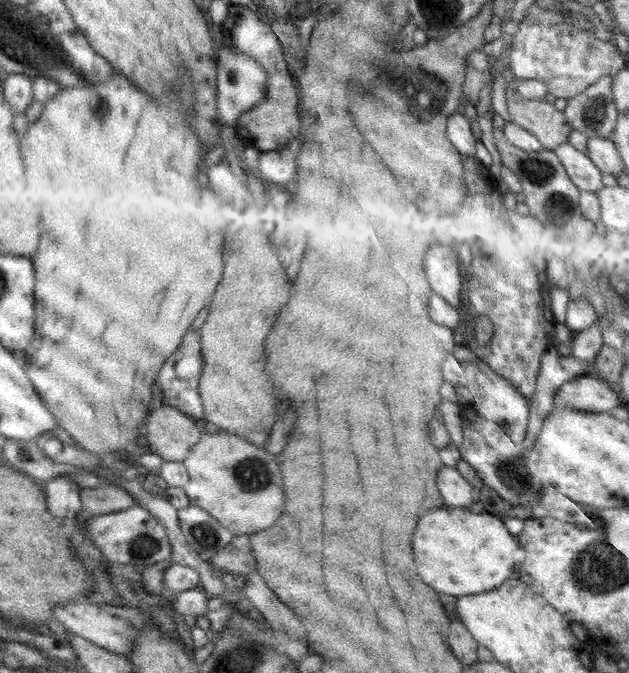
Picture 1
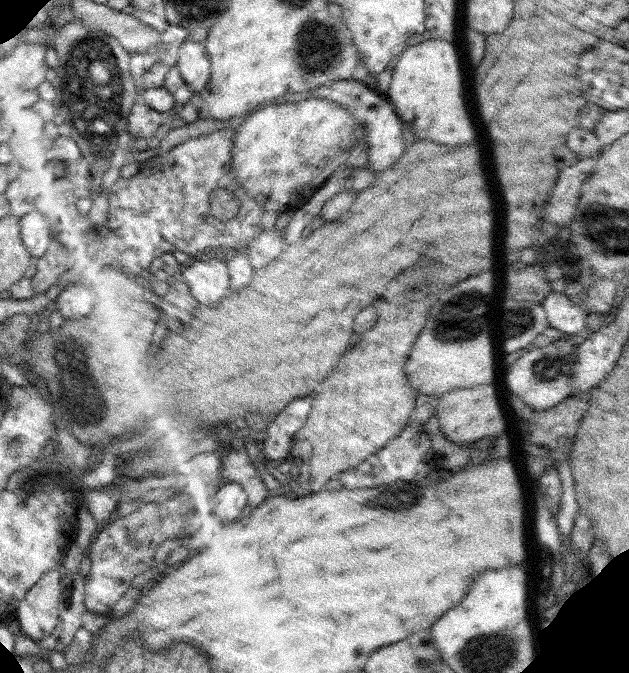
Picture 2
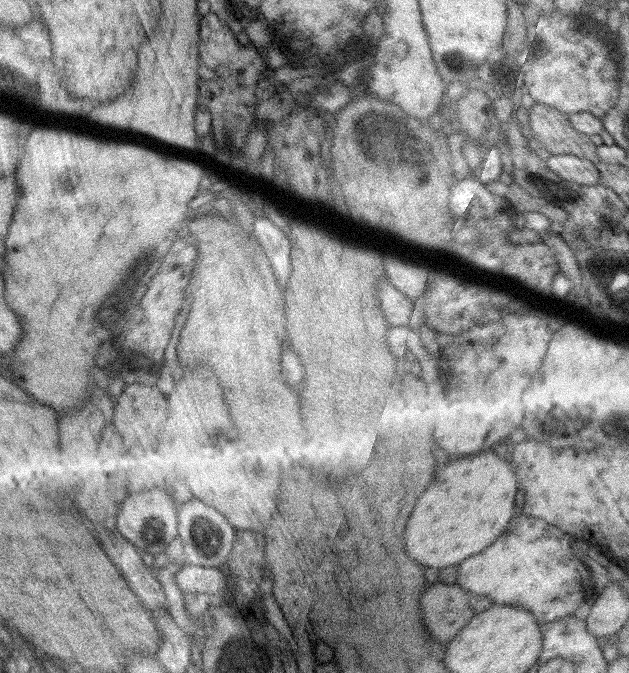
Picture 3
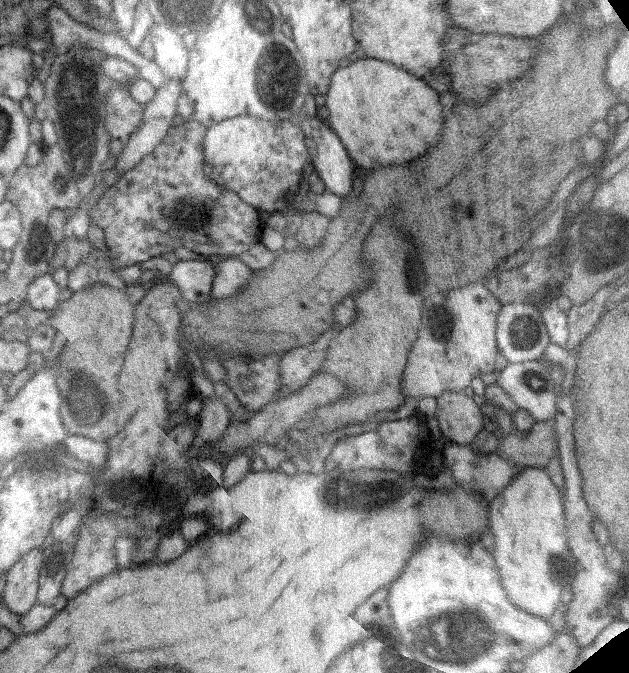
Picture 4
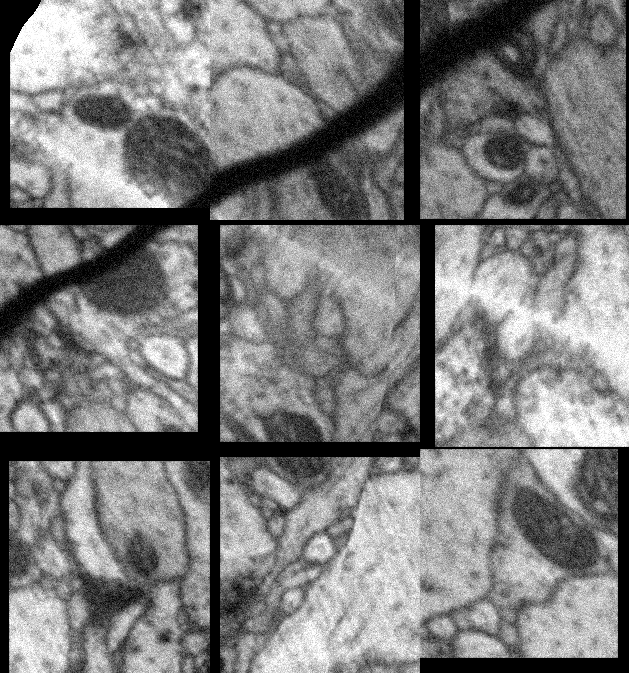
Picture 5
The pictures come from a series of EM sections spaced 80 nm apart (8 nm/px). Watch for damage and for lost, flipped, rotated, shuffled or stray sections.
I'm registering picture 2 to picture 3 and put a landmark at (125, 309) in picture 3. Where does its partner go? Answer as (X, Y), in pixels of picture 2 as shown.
(395, 494)

